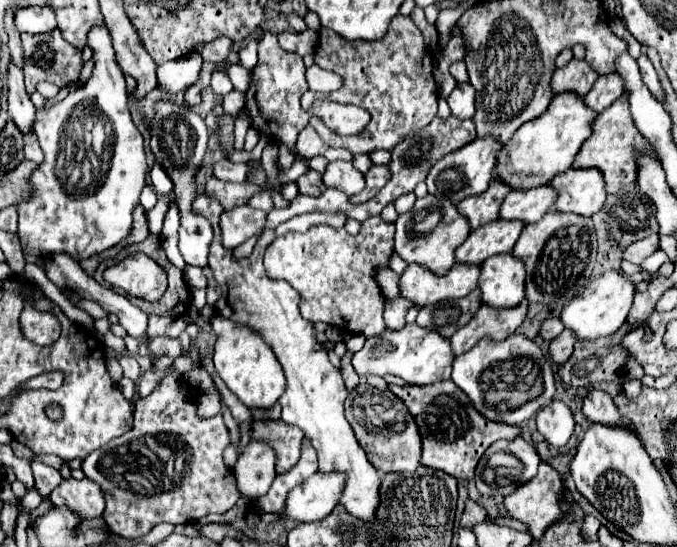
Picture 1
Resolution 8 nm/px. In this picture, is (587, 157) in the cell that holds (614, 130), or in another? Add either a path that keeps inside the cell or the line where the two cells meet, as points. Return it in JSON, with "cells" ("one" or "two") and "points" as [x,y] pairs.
{"cells":"one","points":[[598,144]]}

